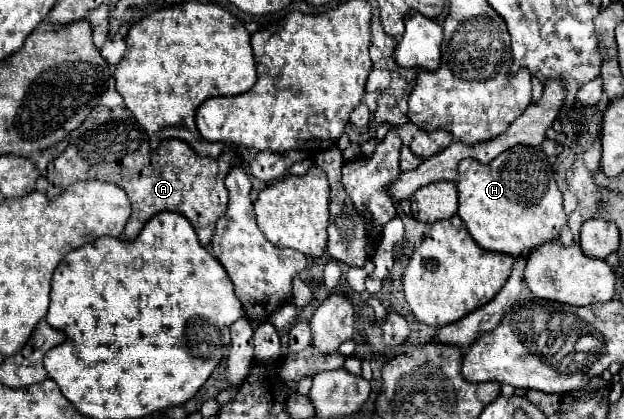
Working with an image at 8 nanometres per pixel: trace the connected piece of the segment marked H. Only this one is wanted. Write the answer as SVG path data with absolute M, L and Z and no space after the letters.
M513 146L511 150L501 152L489 164L481 164L473 158L461 160L457 190L459 190L459 212L457 212L459 218L465 222L473 240L481 248L491 252L505 252L513 256L529 252L549 240L551 242L557 240L561 228L567 222L567 216L563 212L561 190L555 184L551 164L541 146Z

